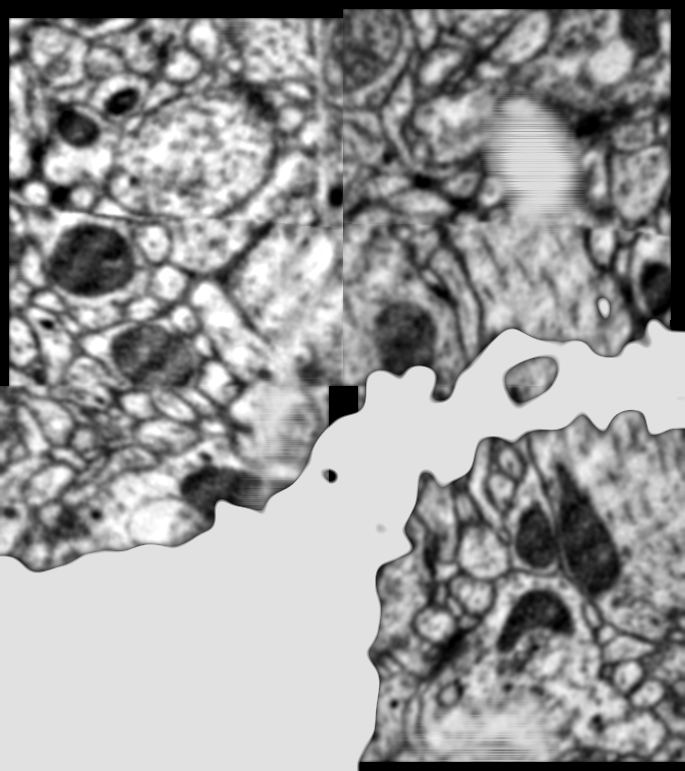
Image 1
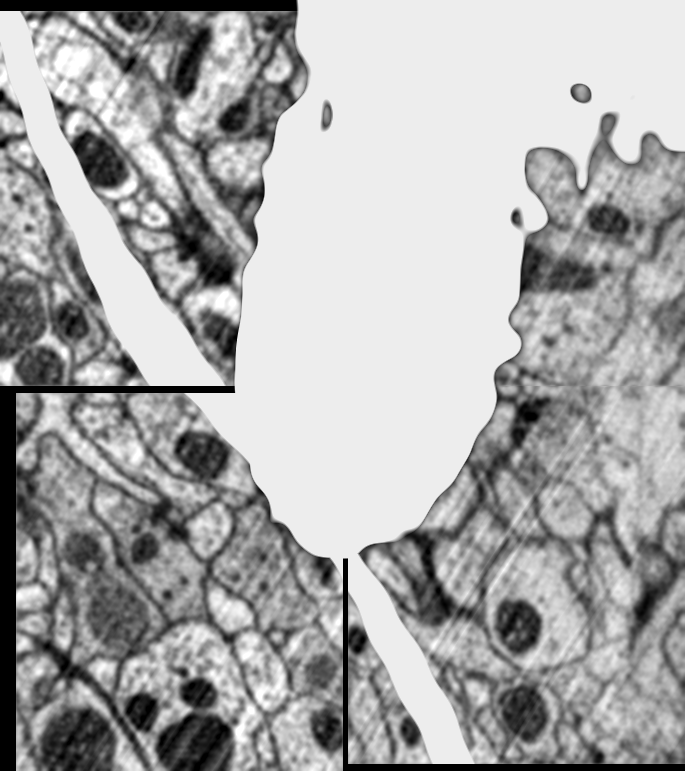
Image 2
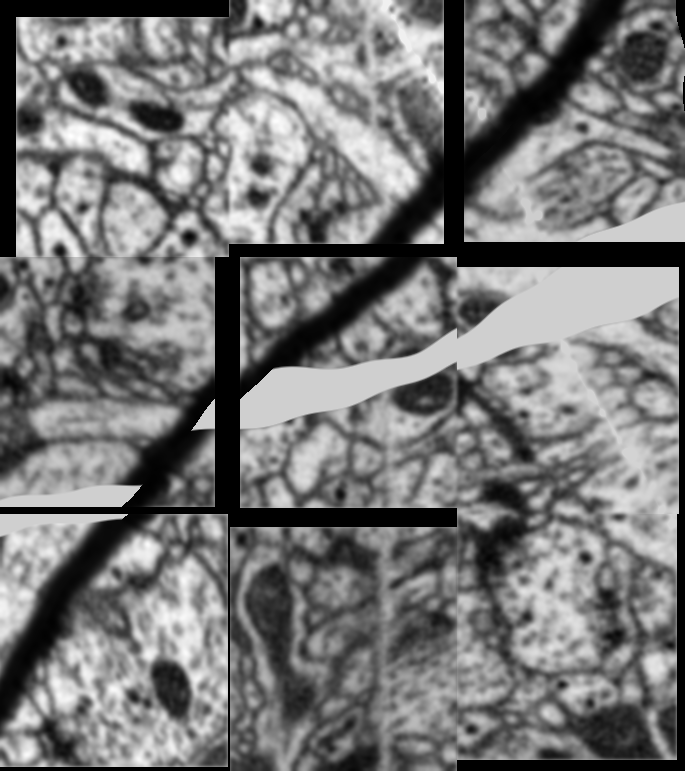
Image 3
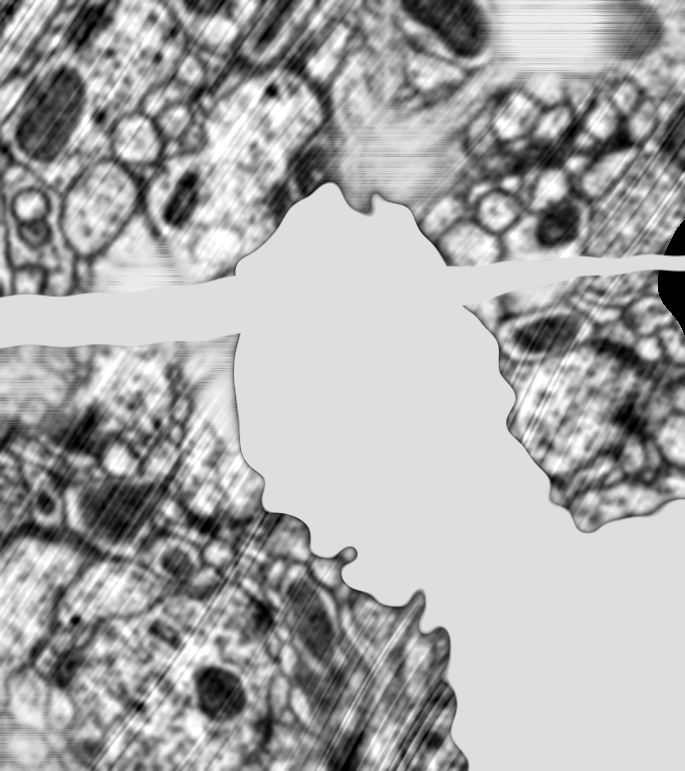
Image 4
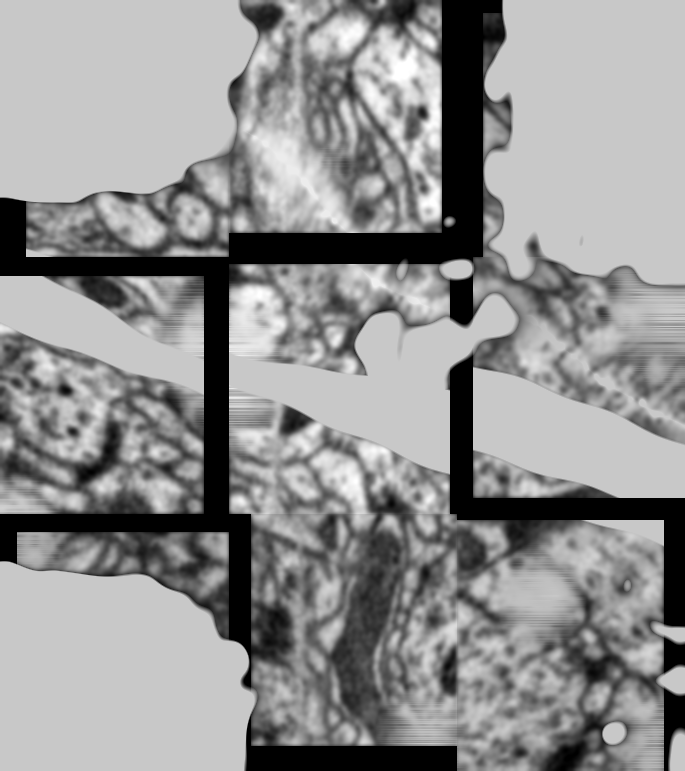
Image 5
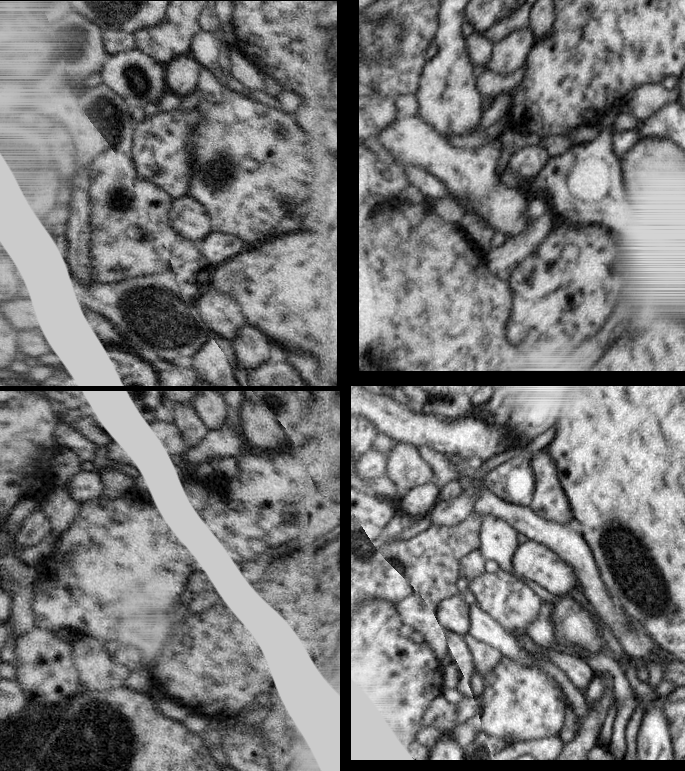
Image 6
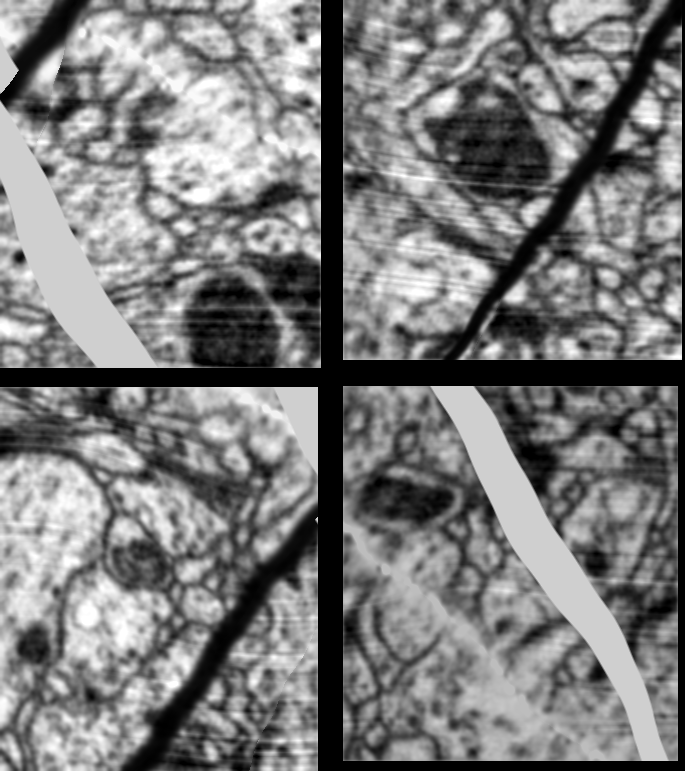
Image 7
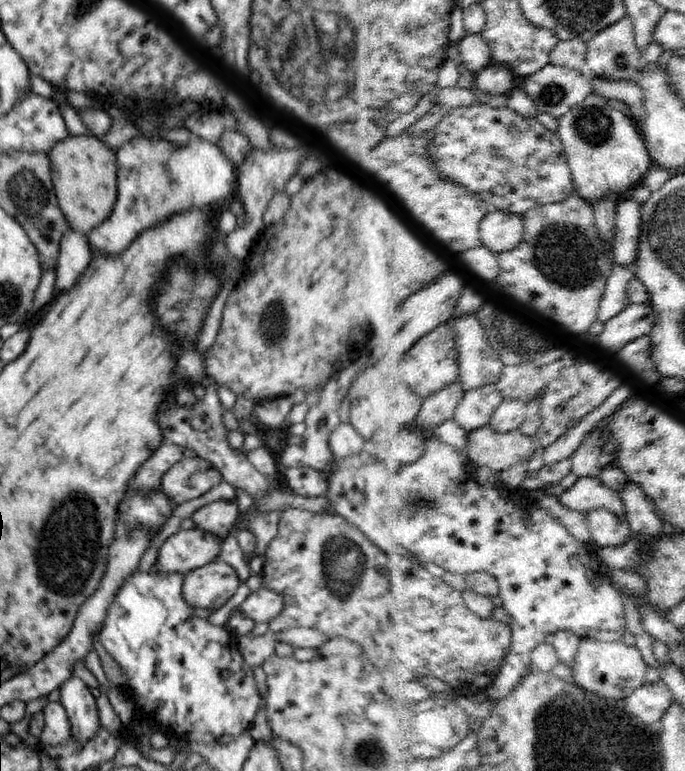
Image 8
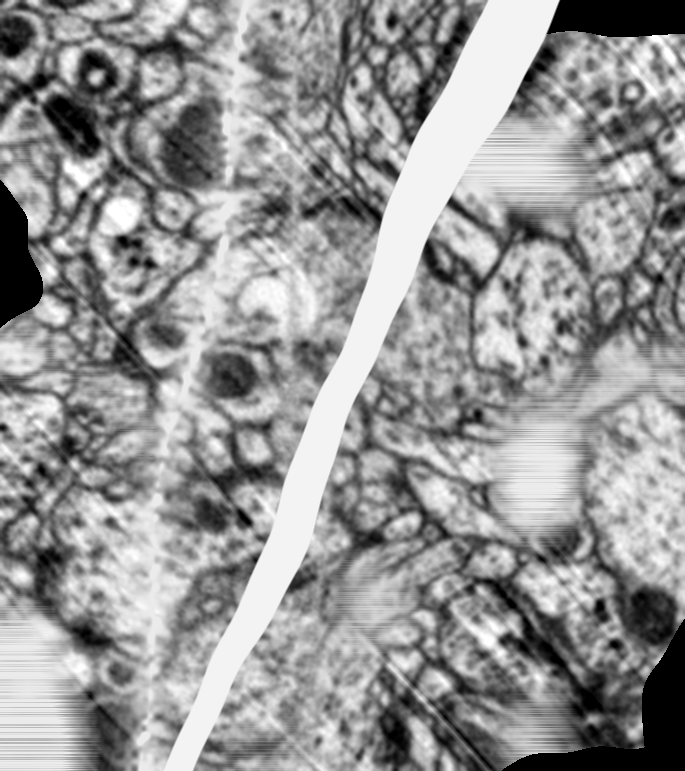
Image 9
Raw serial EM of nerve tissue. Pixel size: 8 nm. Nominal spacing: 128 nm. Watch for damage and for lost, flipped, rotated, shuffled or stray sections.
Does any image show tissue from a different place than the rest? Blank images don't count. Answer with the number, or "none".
2

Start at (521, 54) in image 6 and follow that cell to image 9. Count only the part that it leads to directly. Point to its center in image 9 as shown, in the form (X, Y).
(401, 75)

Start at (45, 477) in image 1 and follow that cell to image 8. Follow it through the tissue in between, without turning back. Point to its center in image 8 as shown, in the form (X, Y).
(607, 530)

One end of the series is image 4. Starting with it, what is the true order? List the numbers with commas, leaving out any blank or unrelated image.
4, 5, 3, 7, 9, 6, 8, 1

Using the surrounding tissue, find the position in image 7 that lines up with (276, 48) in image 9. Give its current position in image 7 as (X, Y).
(415, 20)

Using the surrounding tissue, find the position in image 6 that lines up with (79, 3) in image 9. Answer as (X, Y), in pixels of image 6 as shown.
(122, 14)

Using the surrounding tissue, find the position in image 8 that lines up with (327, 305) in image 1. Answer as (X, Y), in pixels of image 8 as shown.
(355, 262)

